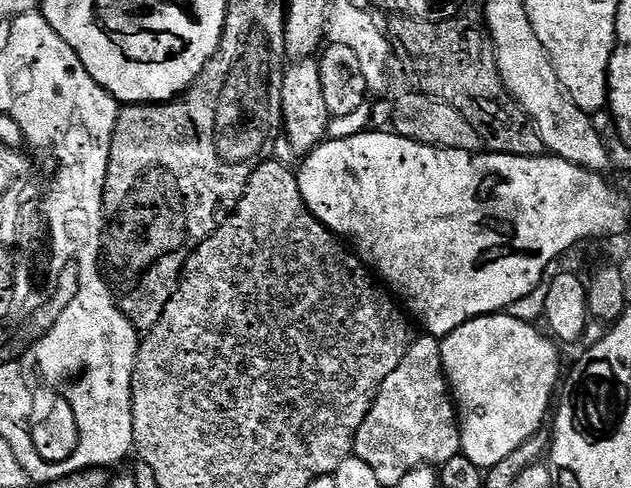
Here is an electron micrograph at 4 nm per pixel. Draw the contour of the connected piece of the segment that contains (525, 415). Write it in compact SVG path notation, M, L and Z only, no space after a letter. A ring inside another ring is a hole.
M493 314L474 318L440 340L444 375L448 377L460 422L460 451L474 462L474 466L485 470L498 466L498 462L514 454L526 438L541 431L544 418L547 414L549 417L562 380L561 349L555 339L549 338L543 331L540 333L536 327L535 323L519 320L511 314Z

